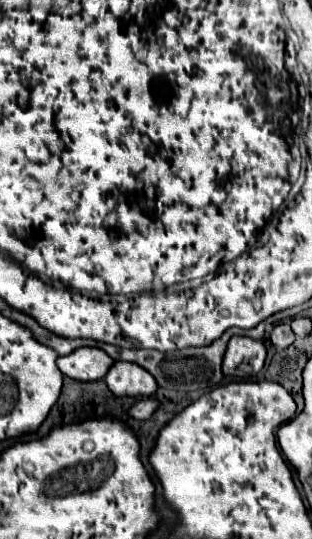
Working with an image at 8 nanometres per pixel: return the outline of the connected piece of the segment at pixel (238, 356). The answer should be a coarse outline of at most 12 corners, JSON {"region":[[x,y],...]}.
{"region":[[232,336],[222,370],[256,376],[264,368],[260,340]]}

